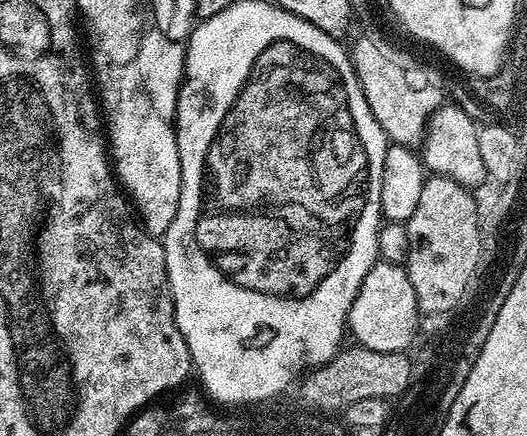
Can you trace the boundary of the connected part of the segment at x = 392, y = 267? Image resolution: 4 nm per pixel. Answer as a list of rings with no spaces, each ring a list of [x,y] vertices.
[[[376,261],[374,268],[361,280],[357,296],[347,314],[347,325],[356,343],[364,350],[388,354],[403,352],[415,338],[415,329],[421,321],[421,311],[413,284],[409,284],[406,269],[397,262]]]

